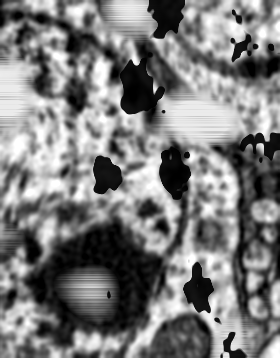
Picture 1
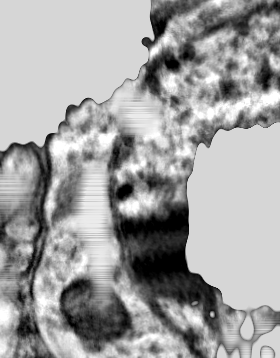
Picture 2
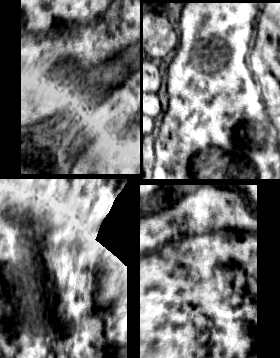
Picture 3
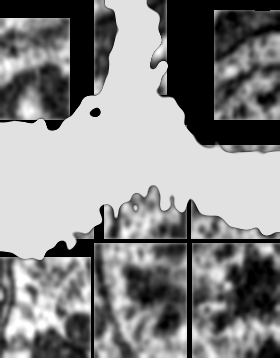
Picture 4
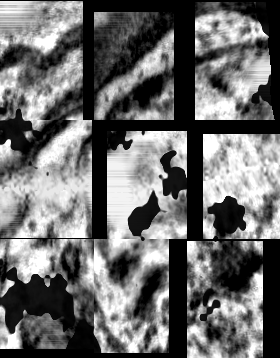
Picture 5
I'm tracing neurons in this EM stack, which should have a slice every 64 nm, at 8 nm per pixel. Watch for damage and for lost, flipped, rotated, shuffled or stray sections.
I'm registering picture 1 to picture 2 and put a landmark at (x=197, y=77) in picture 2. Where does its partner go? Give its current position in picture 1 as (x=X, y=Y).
(x=105, y=103)

